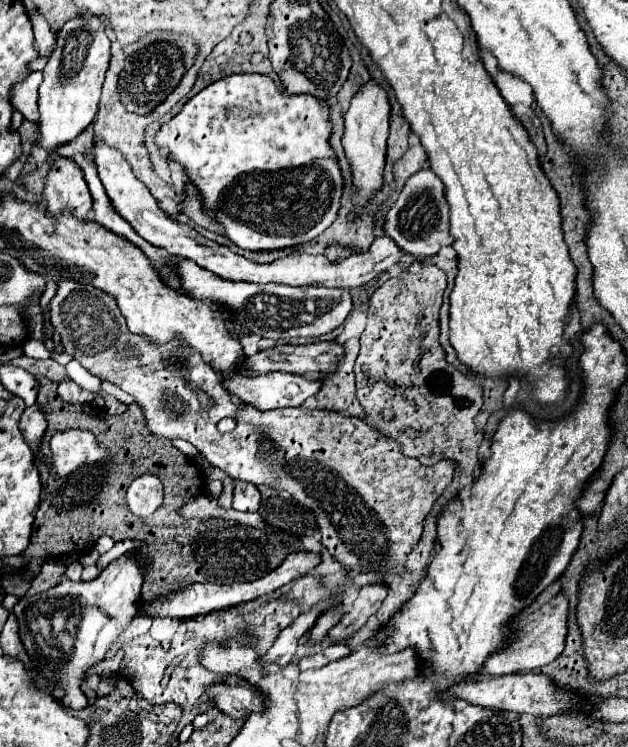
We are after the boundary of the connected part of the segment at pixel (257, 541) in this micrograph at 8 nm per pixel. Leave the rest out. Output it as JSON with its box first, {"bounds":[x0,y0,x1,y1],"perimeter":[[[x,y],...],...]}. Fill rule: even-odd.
{"bounds":[22,378,292,604],"perimeter":[[[38,378],[40,380],[40,392],[38,392],[38,404],[42,404],[42,410],[46,412],[48,428],[46,428],[46,438],[54,434],[54,428],[86,428],[92,430],[98,440],[102,442],[104,448],[110,448],[114,456],[114,464],[110,468],[82,468],[82,472],[74,472],[74,476],[68,476],[68,480],[54,480],[50,476],[50,468],[38,468],[40,482],[42,482],[42,494],[40,494],[40,506],[36,512],[34,520],[34,532],[32,532],[32,542],[30,548],[22,554],[26,558],[32,558],[32,564],[28,566],[30,570],[38,570],[44,562],[44,558],[68,558],[70,554],[84,556],[88,550],[94,548],[98,536],[108,534],[114,542],[124,540],[124,538],[134,538],[134,540],[144,540],[146,546],[136,548],[138,552],[146,554],[152,558],[152,566],[146,572],[146,580],[142,586],[142,604],[150,604],[158,598],[166,598],[172,592],[178,592],[190,584],[202,584],[202,582],[212,582],[212,584],[232,584],[232,582],[248,582],[248,580],[258,580],[266,574],[270,574],[274,568],[282,564],[282,560],[292,552],[286,542],[280,546],[272,544],[268,534],[258,530],[258,528],[248,528],[238,522],[226,522],[226,520],[184,520],[180,516],[180,508],[192,498],[204,494],[204,476],[200,474],[198,466],[192,464],[186,454],[182,454],[178,448],[170,444],[168,438],[164,436],[152,436],[144,418],[144,410],[138,404],[128,406],[128,410],[122,416],[110,416],[106,408],[92,406],[92,404],[68,404],[56,394],[56,382],[48,378]],[[142,474],[154,474],[160,478],[164,486],[164,502],[152,514],[150,518],[138,518],[134,516],[128,506],[126,506],[126,490],[136,480],[136,476]]]}

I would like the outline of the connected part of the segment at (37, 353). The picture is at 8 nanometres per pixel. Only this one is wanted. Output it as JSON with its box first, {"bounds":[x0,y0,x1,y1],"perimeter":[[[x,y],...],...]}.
{"bounds":[22,338,52,360],"perimeter":[[[30,338],[30,340],[28,340],[28,344],[24,344],[24,346],[22,346],[22,352],[24,352],[26,356],[30,356],[30,358],[40,358],[40,360],[52,358],[52,352],[44,346],[44,342],[34,340],[34,338]]]}

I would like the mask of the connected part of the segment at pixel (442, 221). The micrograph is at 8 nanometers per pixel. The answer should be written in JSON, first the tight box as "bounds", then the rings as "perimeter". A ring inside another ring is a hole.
{"bounds":[384,168,452,260],"perimeter":[[[422,168],[406,180],[384,218],[384,234],[392,238],[404,254],[410,254],[418,260],[426,260],[438,254],[444,246],[452,244],[450,206],[444,196],[444,184],[430,168]]]}

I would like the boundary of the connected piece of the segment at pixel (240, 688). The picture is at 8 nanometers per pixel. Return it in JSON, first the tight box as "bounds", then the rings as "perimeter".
{"bounds":[206,684,262,718],"perimeter":[[[218,684],[210,686],[206,690],[206,696],[210,698],[212,706],[216,706],[220,712],[232,716],[232,718],[248,718],[254,708],[262,702],[262,696],[250,688],[250,684]]]}

